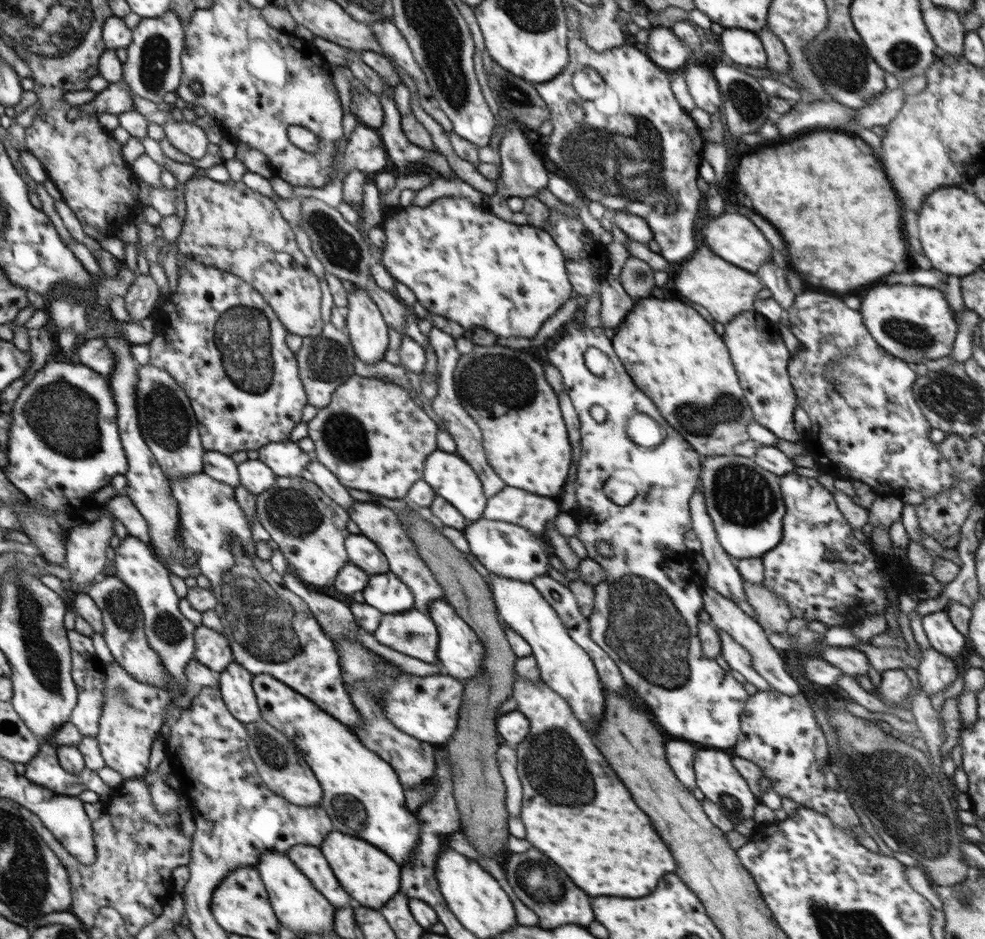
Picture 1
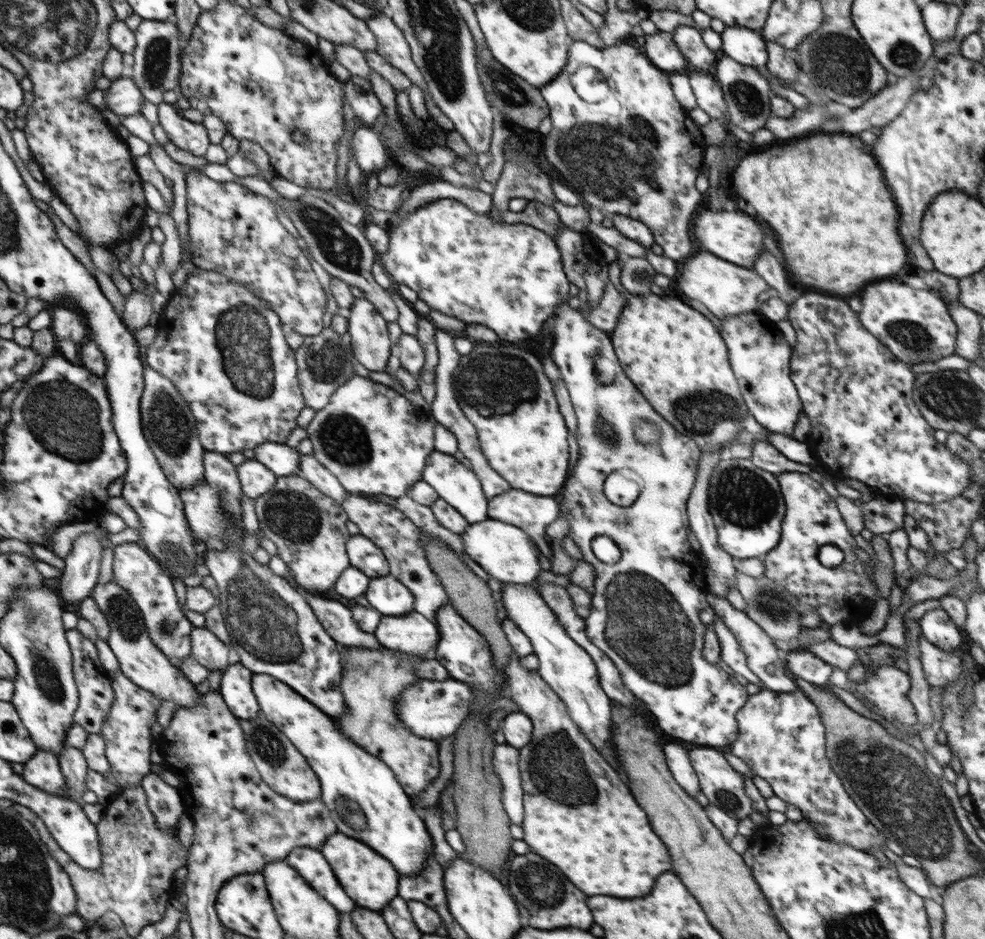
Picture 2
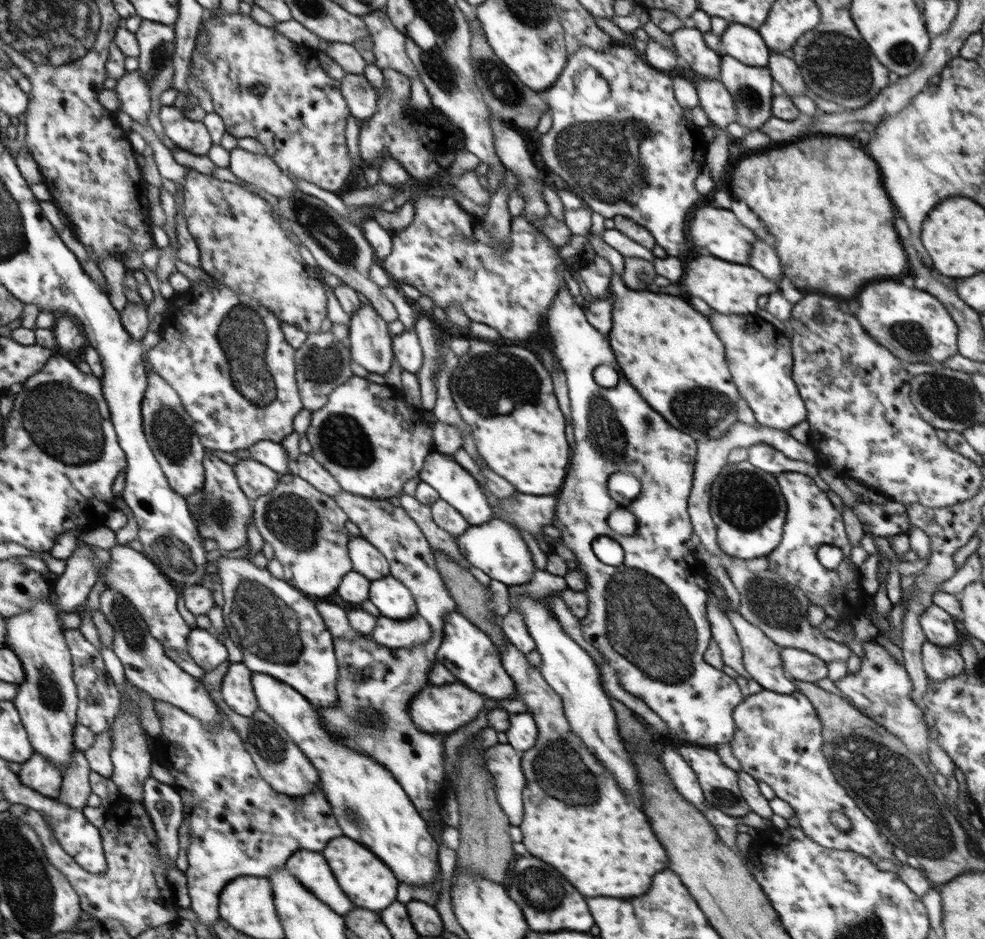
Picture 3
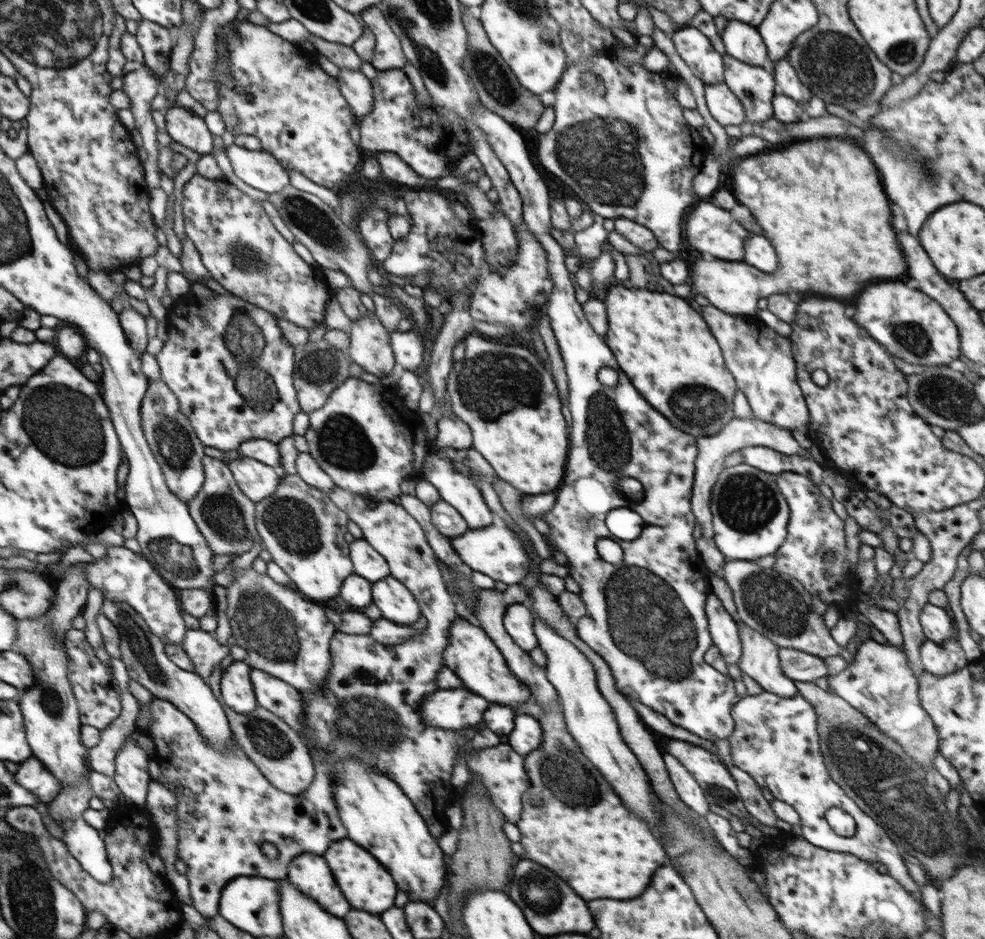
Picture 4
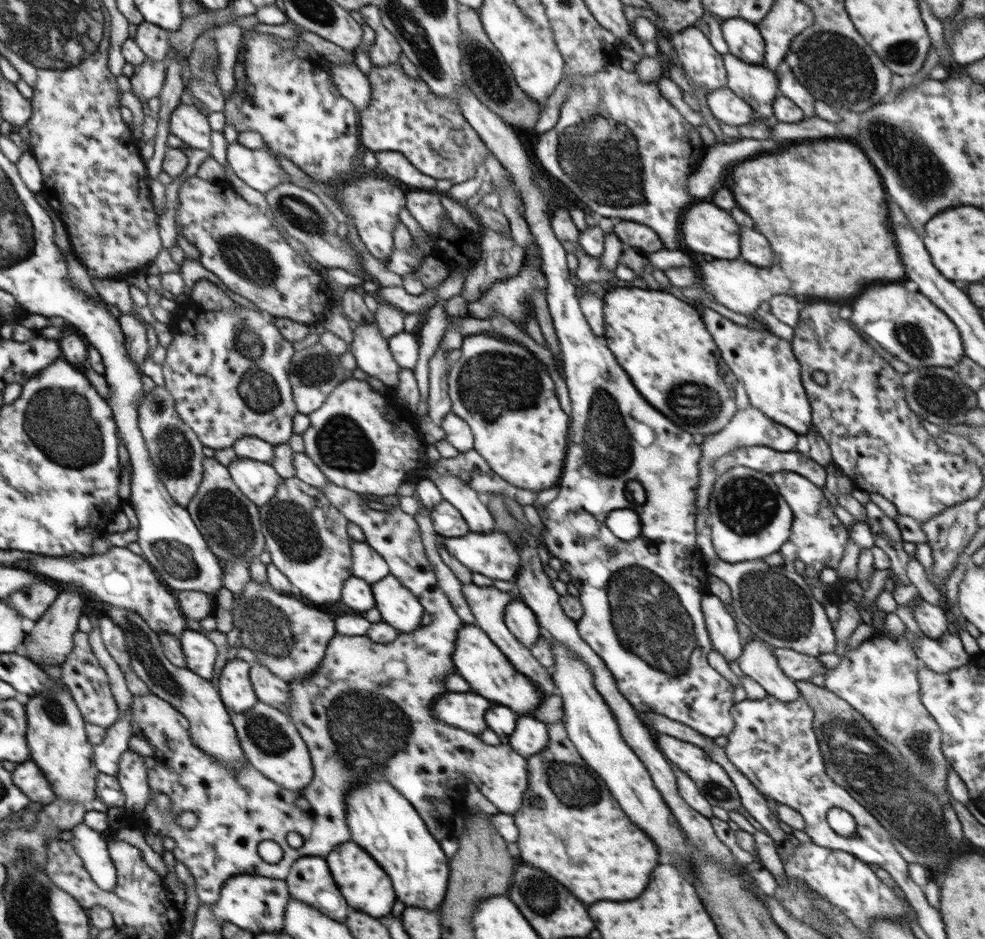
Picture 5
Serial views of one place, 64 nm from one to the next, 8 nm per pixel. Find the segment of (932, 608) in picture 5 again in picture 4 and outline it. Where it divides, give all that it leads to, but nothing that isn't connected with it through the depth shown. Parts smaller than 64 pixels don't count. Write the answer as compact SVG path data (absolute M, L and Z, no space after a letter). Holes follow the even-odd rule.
M930 603L925 604L920 611L919 621L925 637L936 644L942 644L952 637L957 637L952 618L946 613L945 609L939 606Z

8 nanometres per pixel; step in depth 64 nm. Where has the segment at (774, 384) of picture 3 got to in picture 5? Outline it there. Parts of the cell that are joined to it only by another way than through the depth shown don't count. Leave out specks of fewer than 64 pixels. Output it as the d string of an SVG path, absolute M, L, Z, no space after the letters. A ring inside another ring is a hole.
M702 306L702 320L712 334L729 369L742 380L750 404L775 423L806 435L813 426L812 407L801 377L801 366L791 348L791 342L776 335L738 325L722 314Z

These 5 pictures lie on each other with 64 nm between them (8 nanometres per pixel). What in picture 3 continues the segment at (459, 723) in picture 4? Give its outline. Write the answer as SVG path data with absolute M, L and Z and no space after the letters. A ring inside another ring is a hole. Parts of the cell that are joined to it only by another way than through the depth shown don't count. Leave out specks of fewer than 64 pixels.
M460 682L442 686L428 684L414 699L410 699L408 716L419 731L430 734L444 733L446 736L478 718L484 709L485 700L484 696Z

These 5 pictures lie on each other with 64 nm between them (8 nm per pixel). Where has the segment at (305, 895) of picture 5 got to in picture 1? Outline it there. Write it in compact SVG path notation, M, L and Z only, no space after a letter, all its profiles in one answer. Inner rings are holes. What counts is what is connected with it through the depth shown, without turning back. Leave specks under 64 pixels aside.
M295 844L286 854L298 867L298 870L311 880L314 888L326 896L330 904L333 904L335 908L348 906L350 896L338 884L338 880L332 874L326 858L320 852L320 847L308 844Z

